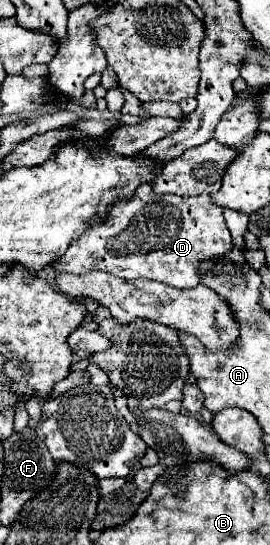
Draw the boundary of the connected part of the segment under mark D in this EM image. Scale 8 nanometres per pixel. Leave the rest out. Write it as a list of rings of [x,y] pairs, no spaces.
[[[141,184],[135,196],[131,196],[131,200],[117,200],[115,208],[107,212],[107,220],[103,220],[103,224],[95,224],[95,228],[89,228],[83,236],[79,236],[79,240],[75,240],[75,244],[71,244],[71,248],[67,248],[67,252],[51,266],[57,272],[69,274],[87,274],[91,270],[103,270],[123,280],[151,278],[175,288],[193,288],[201,282],[199,264],[203,260],[225,256],[231,248],[231,232],[225,224],[223,208],[219,208],[209,194],[193,198],[173,194],[155,196],[149,186],[145,188],[145,184]]]

